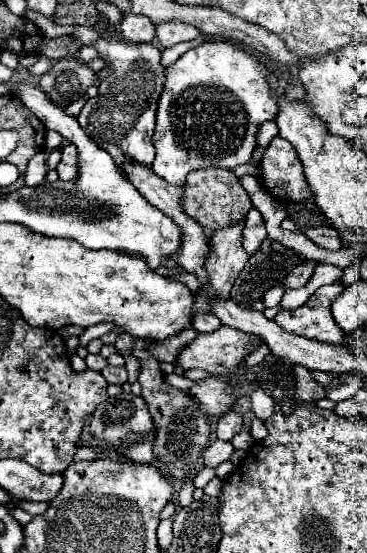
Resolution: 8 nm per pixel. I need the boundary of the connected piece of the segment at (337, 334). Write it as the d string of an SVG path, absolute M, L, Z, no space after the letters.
M332 283L326 287L320 287L314 295L310 295L310 299L294 309L282 309L274 319L276 323L294 335L302 335L308 339L316 339L322 343L344 343L346 335L344 331L336 325L332 313L330 313L330 305L332 301L342 293L342 283Z

